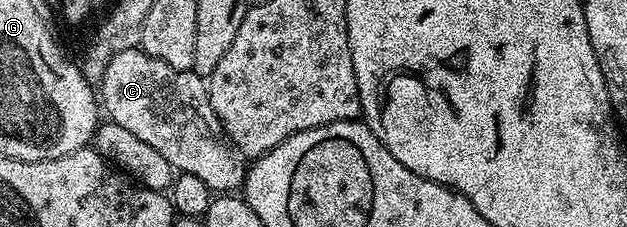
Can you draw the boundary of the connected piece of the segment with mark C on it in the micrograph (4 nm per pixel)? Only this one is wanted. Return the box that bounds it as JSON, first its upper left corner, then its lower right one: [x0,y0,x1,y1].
[100,46,247,192]

